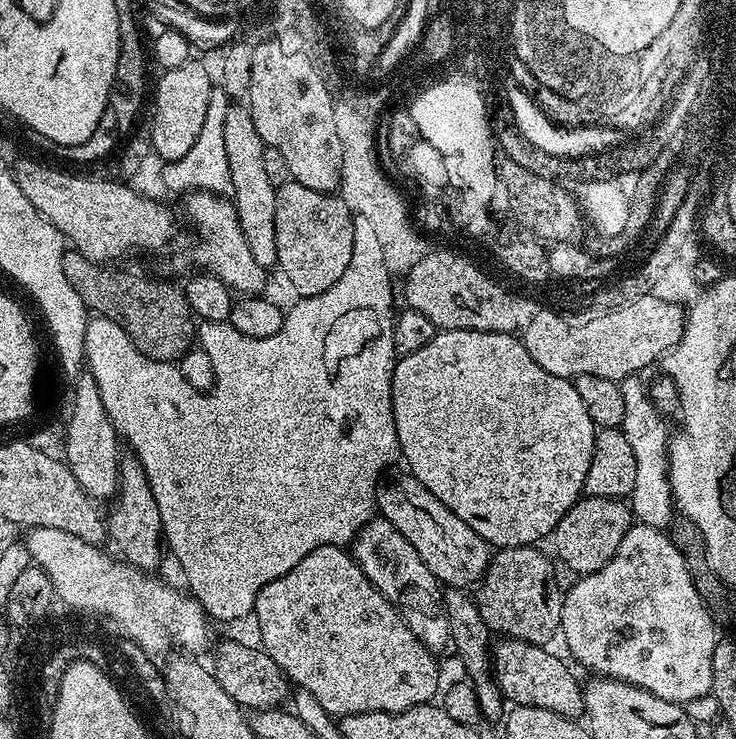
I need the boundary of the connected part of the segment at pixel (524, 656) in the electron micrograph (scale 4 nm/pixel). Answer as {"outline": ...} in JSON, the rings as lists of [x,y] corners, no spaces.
{"outline":[[[504,638],[499,643],[500,645],[495,645],[494,648],[494,675],[500,695],[505,701],[516,706],[554,710],[554,714],[562,714],[568,720],[576,720],[584,712],[584,690],[581,681],[576,681],[575,674],[568,669],[569,661],[563,655],[555,656],[554,653],[547,652],[547,647],[525,640]]]}

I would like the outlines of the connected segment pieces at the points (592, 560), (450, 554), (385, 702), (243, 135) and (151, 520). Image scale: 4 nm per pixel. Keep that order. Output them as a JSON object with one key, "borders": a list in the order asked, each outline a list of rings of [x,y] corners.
{"borders":[[[[584,496],[561,518],[550,537],[551,543],[556,543],[555,559],[560,559],[570,571],[576,572],[577,577],[602,570],[602,566],[614,558],[618,546],[622,546],[622,538],[633,523],[631,507],[624,500]]],[[[410,474],[404,476],[389,475],[376,486],[376,506],[379,515],[388,520],[414,550],[418,550],[418,558],[430,566],[441,585],[449,588],[471,589],[484,579],[484,571],[492,558],[493,549],[458,514],[454,514],[422,482],[418,482]]],[[[318,546],[318,550],[310,550],[294,570],[262,586],[256,599],[255,620],[264,652],[278,662],[296,688],[314,694],[322,709],[333,718],[359,712],[401,712],[437,699],[441,687],[437,657],[413,634],[410,626],[406,626],[399,612],[374,587],[370,578],[362,574],[347,547]]],[[[236,102],[228,107],[224,129],[230,182],[234,182],[230,199],[236,207],[238,226],[242,226],[242,234],[246,234],[246,246],[250,246],[250,254],[254,254],[254,262],[258,262],[258,266],[266,270],[275,269],[278,258],[278,246],[274,242],[276,188],[270,182],[270,178],[266,178],[262,159],[266,145],[262,142],[258,130],[254,130],[254,118],[243,103]]],[[[121,455],[119,469],[120,487],[111,501],[112,509],[106,512],[107,535],[116,543],[115,551],[129,564],[145,570],[155,569],[152,567],[160,560],[160,548],[162,552],[162,533],[154,490],[150,490],[150,482],[135,456]]]]}

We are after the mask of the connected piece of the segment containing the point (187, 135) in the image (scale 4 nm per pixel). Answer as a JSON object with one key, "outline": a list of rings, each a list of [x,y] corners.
{"outline":[[[189,58],[182,66],[165,68],[159,73],[160,81],[156,84],[156,105],[152,108],[152,128],[150,127],[150,139],[152,142],[152,152],[161,156],[161,161],[177,160],[183,158],[190,151],[190,146],[194,146],[194,141],[198,139],[198,133],[202,130],[206,122],[206,110],[210,106],[210,94],[214,87],[214,76],[208,73],[208,68],[204,64],[199,64],[196,58]]]}

